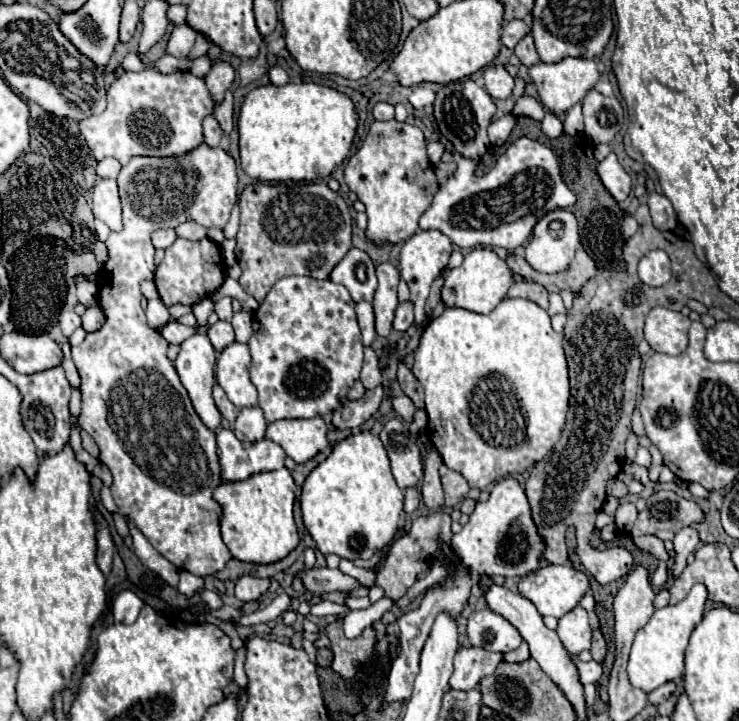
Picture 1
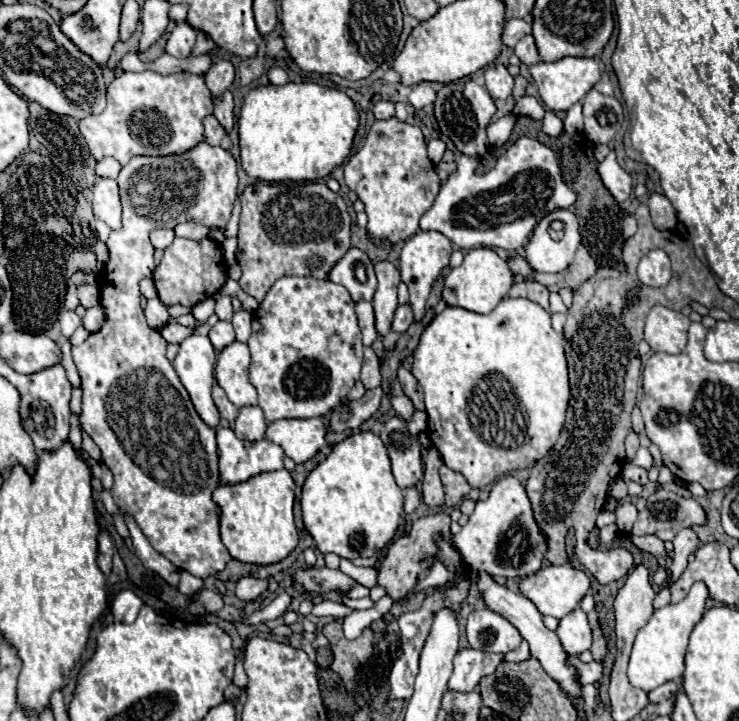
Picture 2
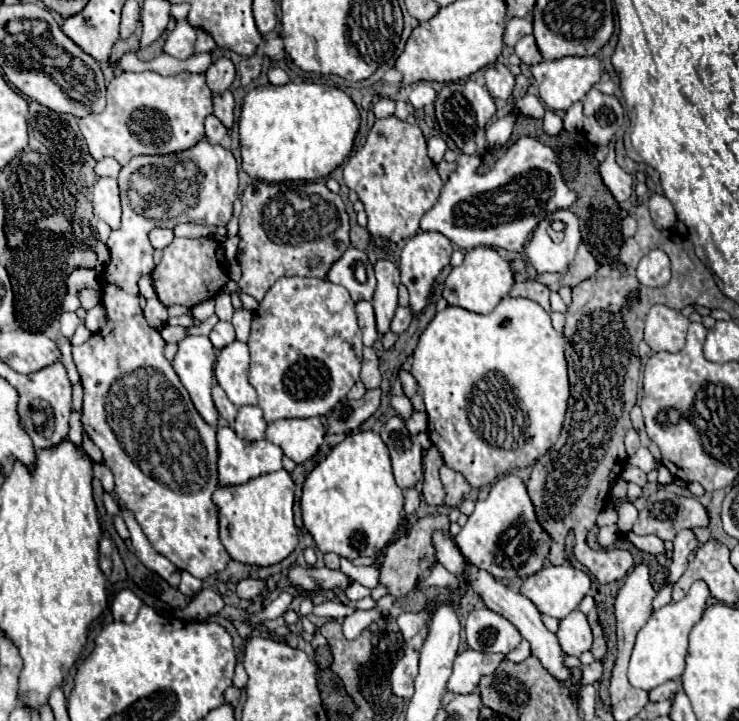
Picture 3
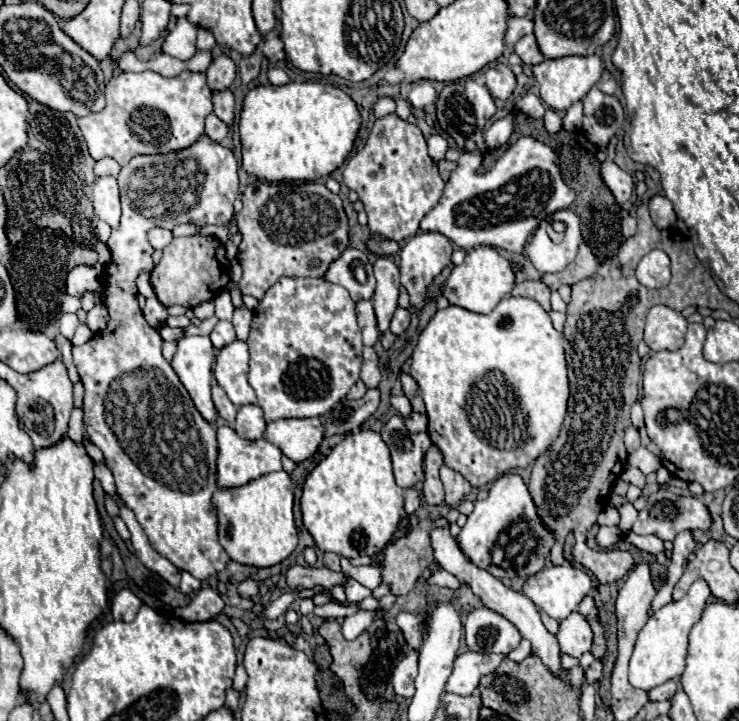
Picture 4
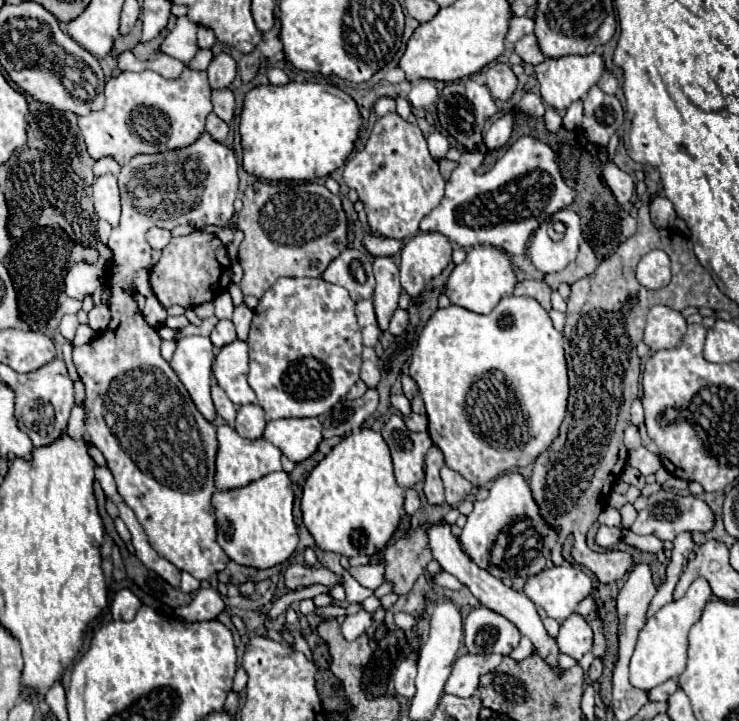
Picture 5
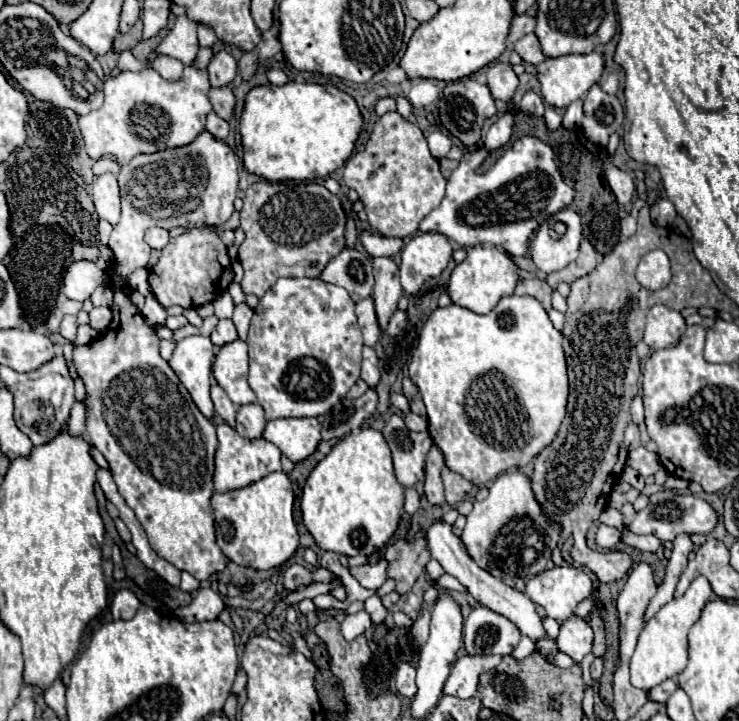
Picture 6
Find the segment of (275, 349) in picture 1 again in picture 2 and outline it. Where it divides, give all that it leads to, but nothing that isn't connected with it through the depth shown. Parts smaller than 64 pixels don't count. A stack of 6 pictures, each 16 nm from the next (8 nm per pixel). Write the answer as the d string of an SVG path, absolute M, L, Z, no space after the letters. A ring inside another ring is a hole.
M280 278L254 312L250 346L250 382L258 392L258 406L264 410L266 422L280 418L314 418L326 416L336 404L346 400L346 394L360 376L362 366L362 334L356 322L354 300L344 286L318 278Z

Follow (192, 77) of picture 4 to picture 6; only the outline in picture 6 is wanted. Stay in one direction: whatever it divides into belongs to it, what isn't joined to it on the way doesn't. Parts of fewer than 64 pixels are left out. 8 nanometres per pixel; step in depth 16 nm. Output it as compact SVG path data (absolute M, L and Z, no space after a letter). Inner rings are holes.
M178 16L174 22L174 28L156 46L156 54L170 54L170 56L182 60L186 78L182 78L180 82L168 82L152 68L142 68L140 72L120 72L118 76L112 76L104 82L102 108L92 110L86 116L78 116L78 126L84 136L84 146L86 146L86 152L90 158L98 160L104 154L112 154L112 156L116 156L116 160L120 164L128 164L136 154L152 154L158 150L190 144L204 130L204 120L206 120L208 112L212 110L212 106L208 100L208 88L210 88L208 70L194 66L194 60L196 60L196 54L200 48L198 38L196 38L196 28L198 28L198 24L194 20L190 20L188 16Z

